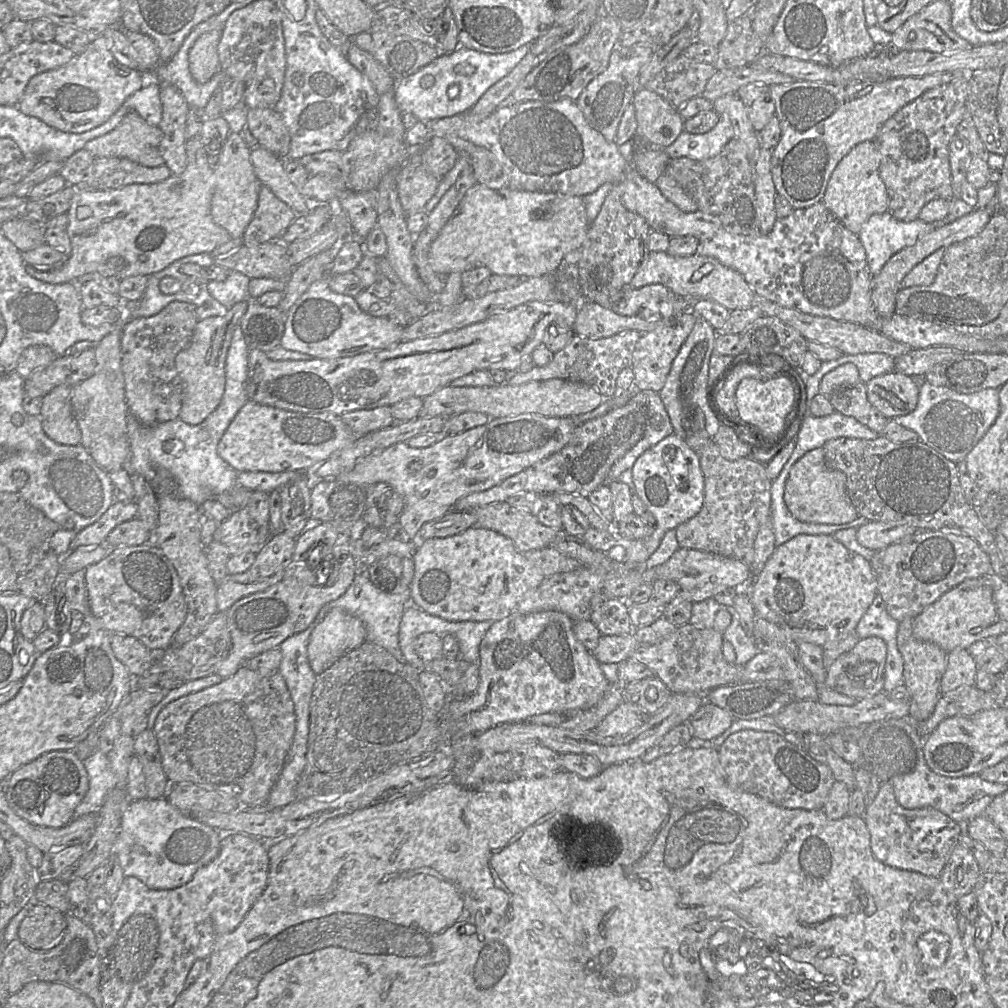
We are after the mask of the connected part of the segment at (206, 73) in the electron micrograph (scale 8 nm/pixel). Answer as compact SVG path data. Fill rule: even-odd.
M213 30L202 34L189 50L189 71L200 84L208 82L220 70L217 46L222 31Z

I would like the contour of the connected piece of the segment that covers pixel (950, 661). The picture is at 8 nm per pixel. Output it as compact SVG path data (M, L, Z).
M956 648L947 653L947 666L940 683L941 694L963 686L974 686L978 669L976 658L968 649Z

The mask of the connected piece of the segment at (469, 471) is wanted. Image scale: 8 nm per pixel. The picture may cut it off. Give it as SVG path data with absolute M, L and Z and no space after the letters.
M524 413L493 418L482 426L456 435L443 433L433 445L426 448L413 448L405 442L398 442L361 459L351 471L334 480L356 484L364 489L379 482L389 484L404 499L404 508L398 520L402 527L401 541L417 541L418 532L425 523L444 516L454 508L459 499L490 489L560 451L570 441L575 428L576 424L571 417L545 417L536 413Z

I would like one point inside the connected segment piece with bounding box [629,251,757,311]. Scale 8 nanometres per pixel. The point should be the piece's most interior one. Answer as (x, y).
(696, 276)

